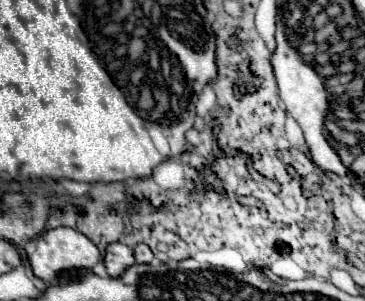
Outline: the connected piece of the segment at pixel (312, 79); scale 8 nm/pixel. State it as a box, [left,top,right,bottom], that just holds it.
[272,20,348,175]

